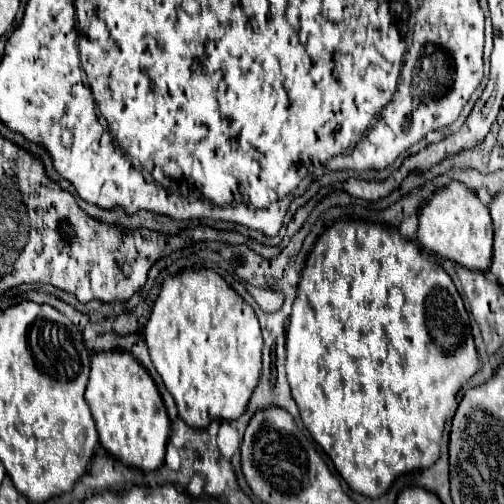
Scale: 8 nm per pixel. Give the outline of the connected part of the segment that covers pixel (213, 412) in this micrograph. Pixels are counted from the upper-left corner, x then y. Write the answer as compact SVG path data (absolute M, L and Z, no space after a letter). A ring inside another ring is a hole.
M185 270L169 276L153 304L149 324L145 326L145 342L151 360L173 394L179 416L191 428L207 428L213 420L237 420L249 404L253 390L261 378L261 330L253 308L213 270Z

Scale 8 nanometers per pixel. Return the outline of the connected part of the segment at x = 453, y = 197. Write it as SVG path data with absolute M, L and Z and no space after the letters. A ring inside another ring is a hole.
M451 182L451 186L437 190L419 212L417 242L423 248L449 258L467 270L485 272L493 258L493 222L489 208L477 198L475 192L467 190L459 182Z

